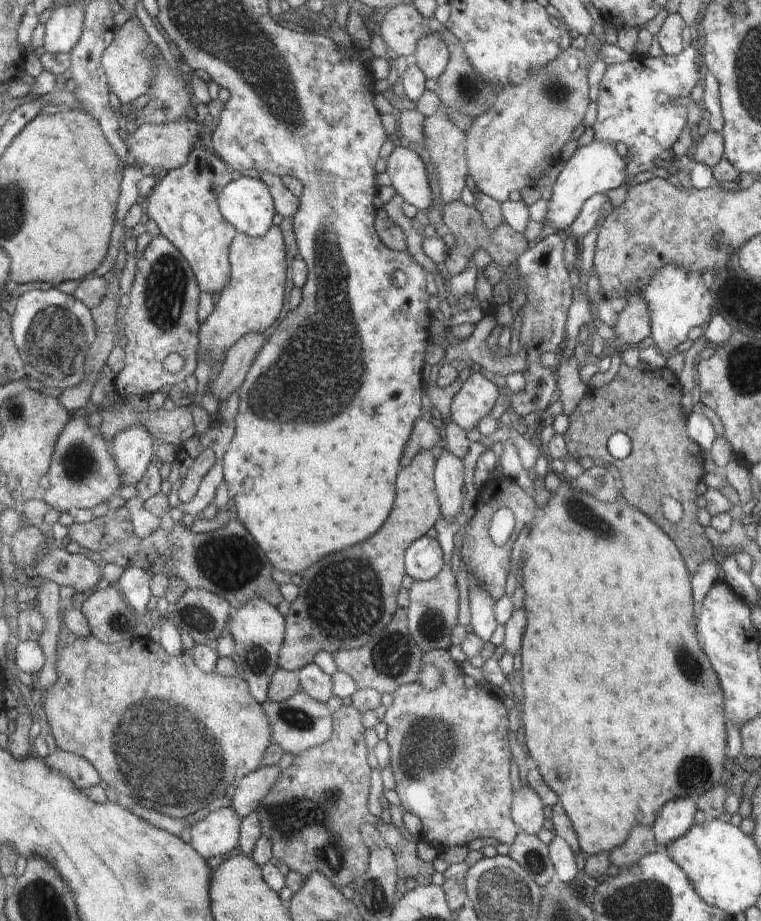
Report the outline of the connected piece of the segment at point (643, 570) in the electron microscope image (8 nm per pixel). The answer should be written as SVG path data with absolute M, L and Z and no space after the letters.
M563 476L557 491L552 491L546 500L546 504L537 508L537 513L533 518L533 524L523 544L523 550L526 552L526 556L523 559L522 565L522 580L524 580L522 586L525 590L525 599L523 601L523 609L526 615L526 624L522 640L521 640L521 657L522 657L522 676L524 676L524 706L521 709L521 719L523 721L524 730L524 744L528 747L528 755L531 756L536 764L537 769L540 771L544 782L559 796L559 801L564 807L566 814L569 814L570 820L573 822L574 830L577 832L579 845L582 852L585 852L586 856L592 856L600 854L601 852L610 853L610 851L620 848L626 840L629 838L630 832L638 825L652 826L653 822L658 818L662 806L672 800L672 798L692 797L698 798L701 794L704 794L707 790L710 790L713 786L724 786L722 778L726 778L726 770L732 766L732 758L730 757L730 721L726 718L726 701L725 691L721 683L721 677L714 670L713 664L708 662L709 656L706 654L705 646L703 645L703 638L701 634L698 634L698 616L694 616L694 590L693 588L693 576L690 572L689 565L687 564L686 553L682 554L682 551L678 550L676 543L670 538L669 534L666 534L665 530L656 525L650 519L649 515L642 512L639 507L635 507L630 503L620 504L617 500L612 502L602 502L598 500L594 495L587 492L575 489L570 484L570 480Z

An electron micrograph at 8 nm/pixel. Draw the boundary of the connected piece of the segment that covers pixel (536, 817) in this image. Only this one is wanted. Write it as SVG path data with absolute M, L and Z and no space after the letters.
M519 782L518 789L514 791L513 796L513 819L517 822L520 831L536 835L543 828L544 805L540 795L528 782Z

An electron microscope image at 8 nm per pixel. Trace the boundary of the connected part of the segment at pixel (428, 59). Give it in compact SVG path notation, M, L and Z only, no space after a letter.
M434 32L418 41L417 53L413 54L409 61L416 63L416 66L424 73L426 80L430 78L437 80L442 76L449 56L446 43L440 39L439 34Z

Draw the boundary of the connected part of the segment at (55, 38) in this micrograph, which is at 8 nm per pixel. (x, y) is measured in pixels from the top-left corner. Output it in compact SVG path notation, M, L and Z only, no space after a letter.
M55 5L45 24L44 47L48 52L70 52L83 33L85 11L83 5Z

